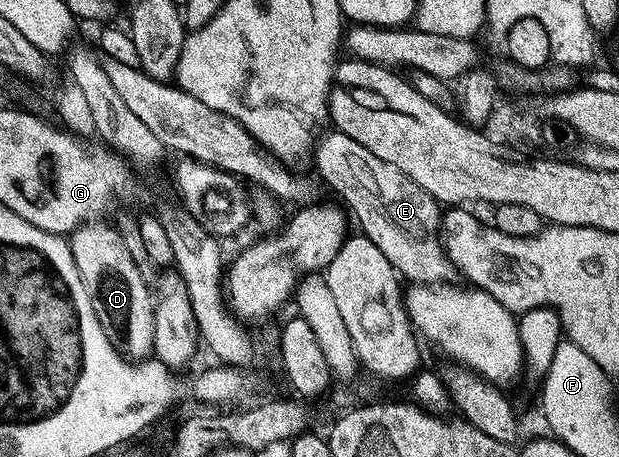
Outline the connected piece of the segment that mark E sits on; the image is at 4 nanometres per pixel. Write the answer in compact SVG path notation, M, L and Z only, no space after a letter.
M333 129L331 133L317 141L314 147L314 166L316 162L316 170L321 178L319 181L324 181L341 198L339 201L350 211L355 225L357 222L364 229L361 230L363 237L378 244L378 252L382 252L382 256L390 260L401 279L409 278L407 281L412 284L451 283L455 279L452 277L457 277L458 271L448 259L444 243L440 241L438 231L442 217L441 203L432 198L430 192L426 192L426 188L414 184L414 180L410 180L406 172L394 168L394 164L386 164L386 160L378 160L378 156L370 152L370 148L362 148L358 140L350 140L350 136L338 129Z

